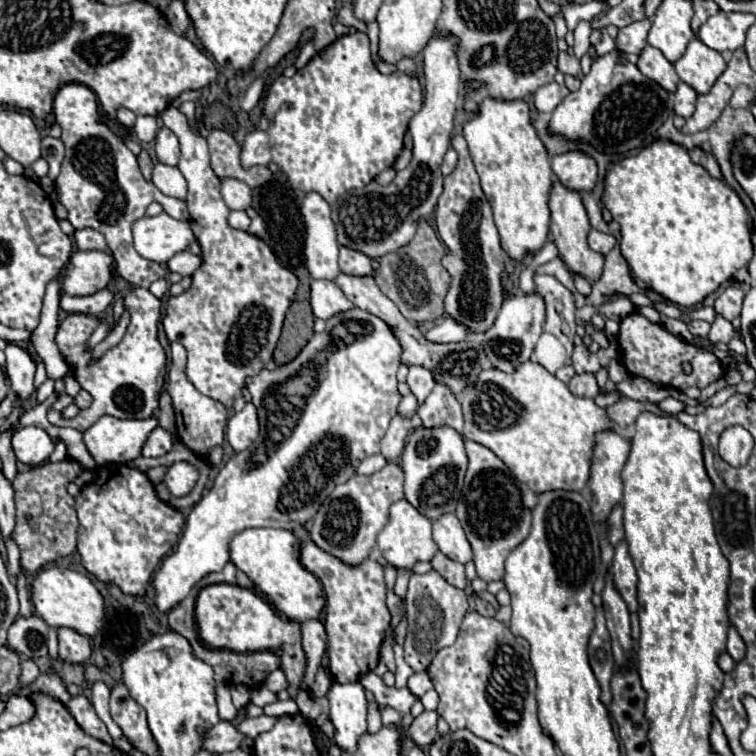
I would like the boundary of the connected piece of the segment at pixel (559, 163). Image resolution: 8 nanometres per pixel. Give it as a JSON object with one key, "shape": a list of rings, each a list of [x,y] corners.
{"shape":[[[580,149],[554,155],[552,171],[560,183],[574,191],[592,191],[598,177],[596,161],[590,155],[582,153]]]}

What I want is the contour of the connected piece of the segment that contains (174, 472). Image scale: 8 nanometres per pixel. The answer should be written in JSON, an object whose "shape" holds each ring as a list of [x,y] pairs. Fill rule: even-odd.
{"shape":[[[174,463],[168,469],[168,473],[164,477],[164,483],[166,483],[168,491],[174,497],[186,497],[192,491],[196,479],[198,479],[198,471],[192,465],[188,465],[188,463]]]}

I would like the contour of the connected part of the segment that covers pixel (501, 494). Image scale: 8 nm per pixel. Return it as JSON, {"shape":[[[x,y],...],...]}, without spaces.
{"shape":[[[466,441],[466,453],[470,463],[456,517],[460,519],[472,545],[478,577],[490,583],[504,577],[504,561],[508,553],[528,537],[532,523],[532,513],[528,511],[532,511],[536,505],[536,493],[530,491],[526,483],[518,481],[510,469],[484,445]]]}

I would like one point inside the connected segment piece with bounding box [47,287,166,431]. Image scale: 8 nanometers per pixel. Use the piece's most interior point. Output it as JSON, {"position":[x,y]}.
{"position":[125,382]}

